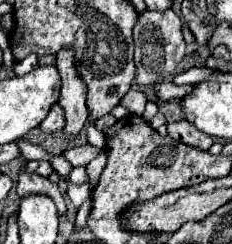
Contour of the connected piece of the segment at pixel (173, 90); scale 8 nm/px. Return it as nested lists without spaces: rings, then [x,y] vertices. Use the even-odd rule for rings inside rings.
[[[165,81],[165,83],[159,83],[159,85],[155,87],[155,91],[157,91],[159,99],[171,101],[171,99],[181,99],[181,95],[185,95],[185,93],[189,95],[193,87],[195,87],[195,85],[175,85],[175,83],[171,83],[171,81]]]

